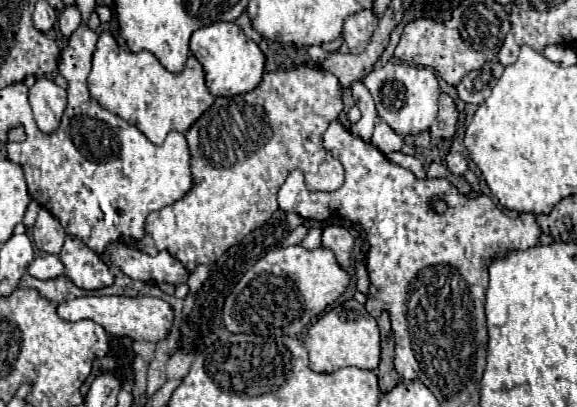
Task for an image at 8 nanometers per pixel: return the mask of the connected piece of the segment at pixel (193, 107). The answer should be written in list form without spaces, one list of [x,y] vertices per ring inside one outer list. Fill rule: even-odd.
[[[105,32],[99,36],[89,74],[91,96],[109,112],[117,114],[131,126],[139,128],[153,144],[161,146],[169,132],[185,134],[213,104],[213,94],[205,84],[203,66],[195,56],[189,56],[183,72],[167,72],[151,52],[129,52]]]

